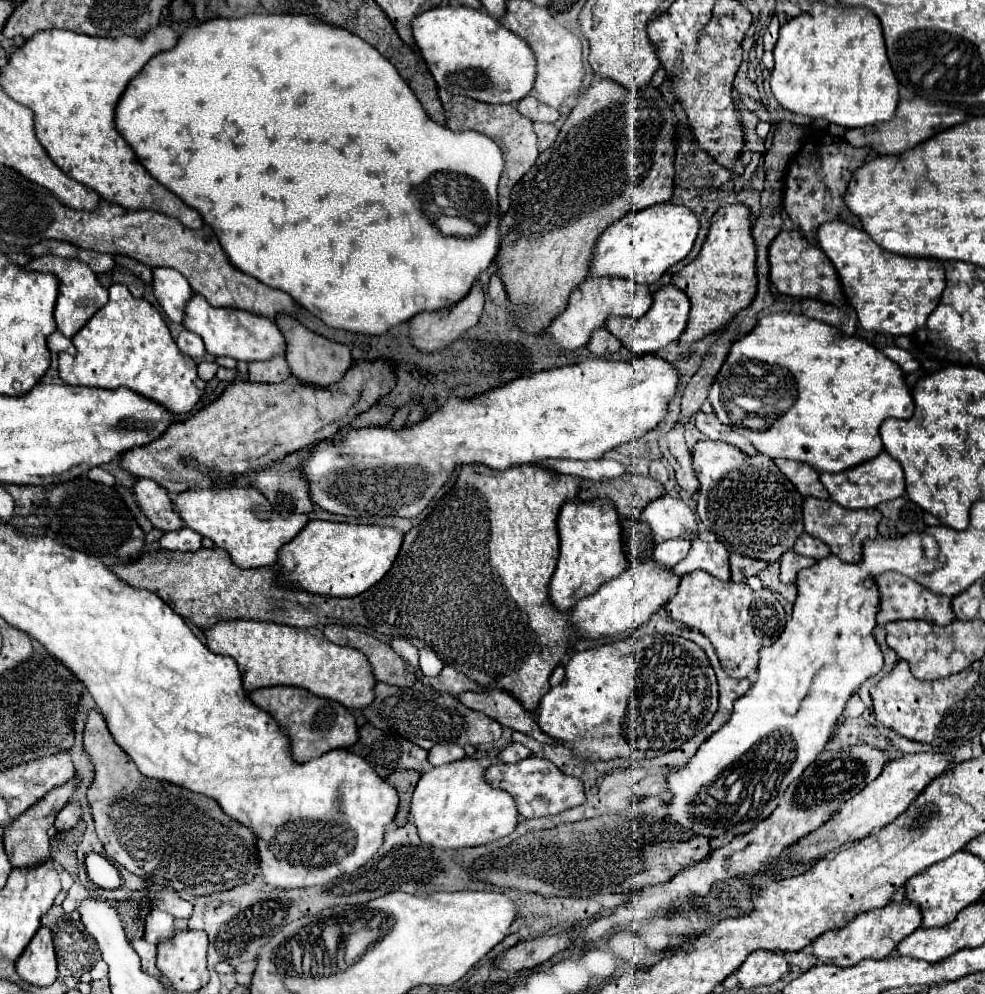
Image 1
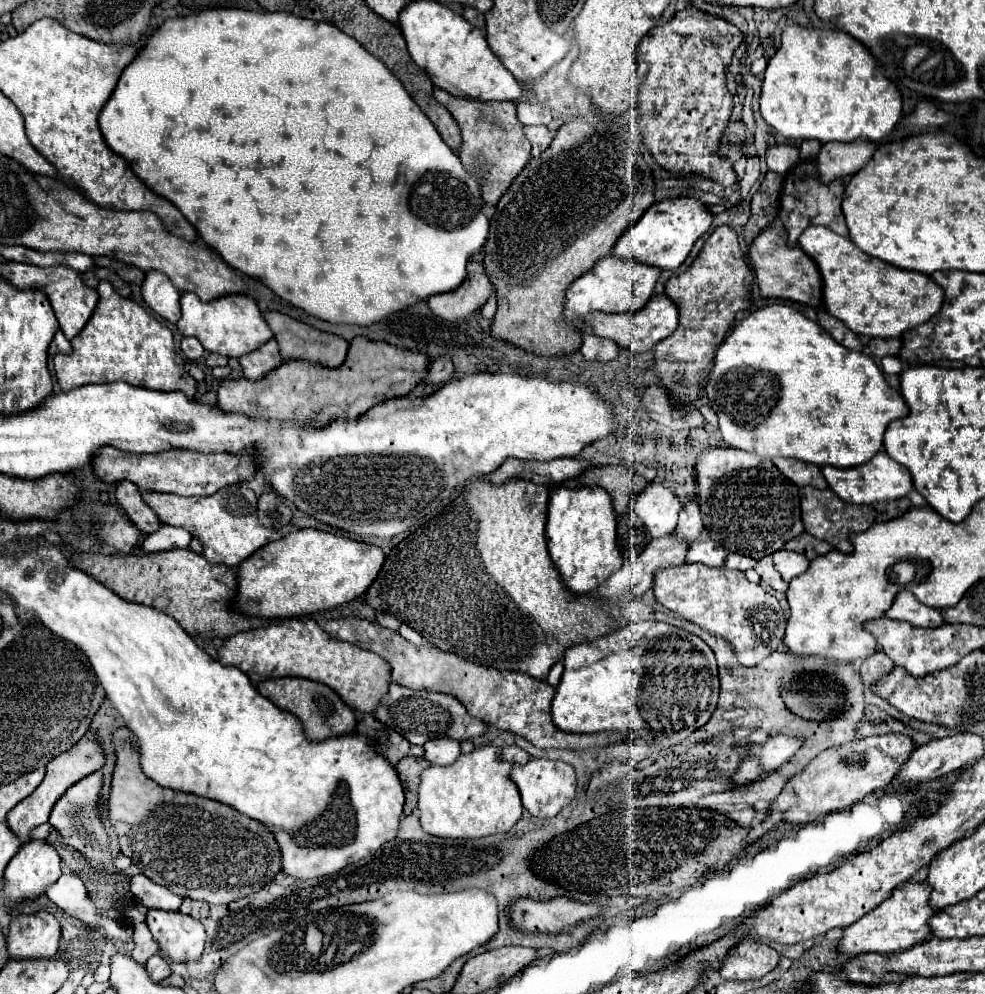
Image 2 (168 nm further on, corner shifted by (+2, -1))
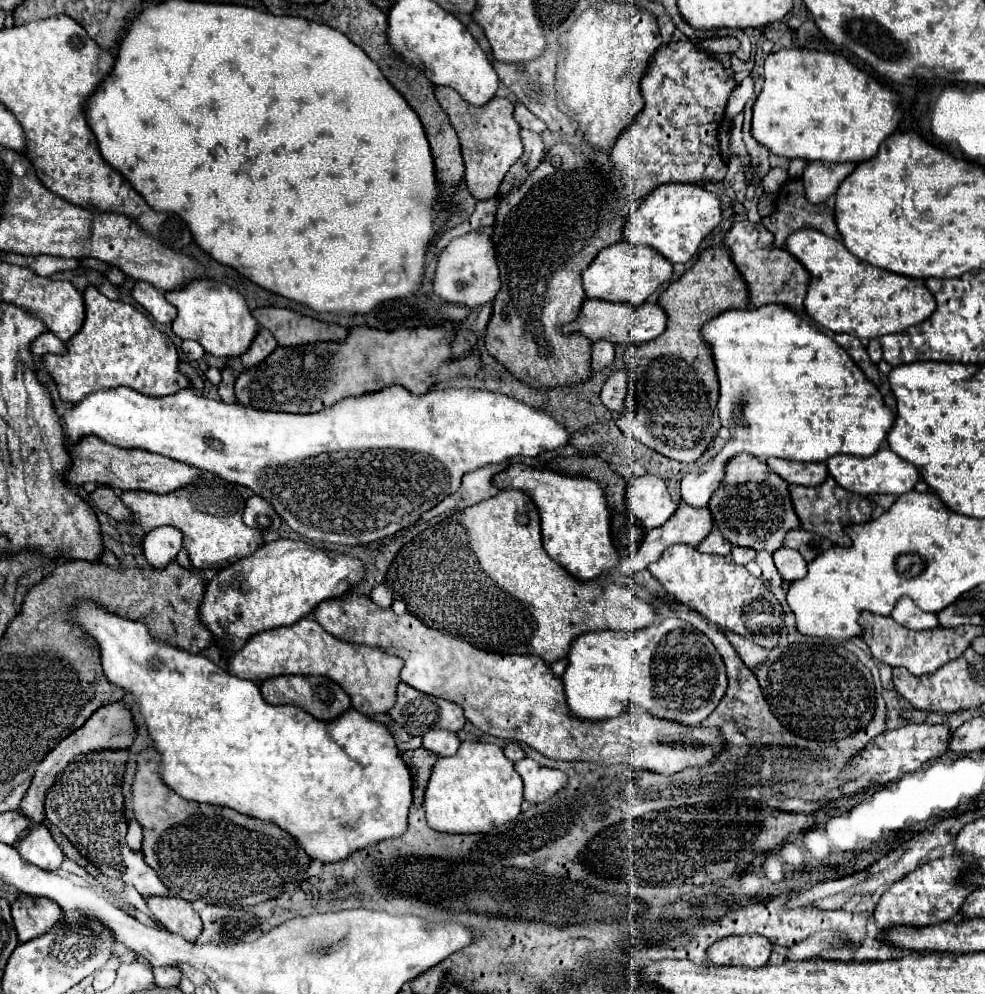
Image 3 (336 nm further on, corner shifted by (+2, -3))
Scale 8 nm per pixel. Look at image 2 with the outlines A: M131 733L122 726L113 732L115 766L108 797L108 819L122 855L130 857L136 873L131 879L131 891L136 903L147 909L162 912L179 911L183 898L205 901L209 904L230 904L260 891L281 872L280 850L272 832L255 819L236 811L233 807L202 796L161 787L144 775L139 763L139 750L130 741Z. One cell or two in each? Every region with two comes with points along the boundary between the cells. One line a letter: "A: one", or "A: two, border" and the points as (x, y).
A: two, border (136, 871), (160, 885), (183, 897)

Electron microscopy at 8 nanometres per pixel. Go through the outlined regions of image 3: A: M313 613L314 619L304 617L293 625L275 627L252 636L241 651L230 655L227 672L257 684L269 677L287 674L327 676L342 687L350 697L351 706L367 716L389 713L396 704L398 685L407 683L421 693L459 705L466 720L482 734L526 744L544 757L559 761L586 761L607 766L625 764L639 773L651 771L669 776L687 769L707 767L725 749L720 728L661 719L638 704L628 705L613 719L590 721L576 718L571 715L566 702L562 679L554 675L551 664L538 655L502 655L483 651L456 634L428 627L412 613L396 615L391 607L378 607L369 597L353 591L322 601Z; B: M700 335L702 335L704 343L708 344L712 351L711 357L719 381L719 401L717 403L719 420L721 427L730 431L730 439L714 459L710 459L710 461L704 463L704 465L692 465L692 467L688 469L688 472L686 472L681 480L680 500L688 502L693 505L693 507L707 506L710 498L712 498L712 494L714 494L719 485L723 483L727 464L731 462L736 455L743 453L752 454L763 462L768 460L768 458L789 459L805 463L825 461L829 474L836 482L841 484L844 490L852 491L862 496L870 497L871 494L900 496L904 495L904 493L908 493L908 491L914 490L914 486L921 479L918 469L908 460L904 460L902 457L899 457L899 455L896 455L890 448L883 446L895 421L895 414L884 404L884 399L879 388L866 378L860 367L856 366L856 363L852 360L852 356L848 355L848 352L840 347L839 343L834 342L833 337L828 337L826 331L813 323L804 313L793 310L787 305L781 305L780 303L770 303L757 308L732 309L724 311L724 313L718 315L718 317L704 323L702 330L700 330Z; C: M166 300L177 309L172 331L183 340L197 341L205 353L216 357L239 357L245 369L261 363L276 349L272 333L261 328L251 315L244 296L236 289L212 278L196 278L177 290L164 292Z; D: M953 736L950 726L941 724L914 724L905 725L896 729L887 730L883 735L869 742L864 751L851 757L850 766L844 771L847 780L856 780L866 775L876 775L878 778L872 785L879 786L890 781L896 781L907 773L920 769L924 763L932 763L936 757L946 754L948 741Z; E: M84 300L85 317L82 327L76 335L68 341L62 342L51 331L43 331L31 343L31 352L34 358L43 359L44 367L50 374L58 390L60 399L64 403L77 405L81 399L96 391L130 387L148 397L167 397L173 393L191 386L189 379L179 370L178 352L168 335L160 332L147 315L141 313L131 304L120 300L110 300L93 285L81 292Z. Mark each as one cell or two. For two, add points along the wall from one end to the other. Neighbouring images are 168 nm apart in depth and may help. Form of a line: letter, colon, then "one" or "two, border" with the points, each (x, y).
A: two, border (313, 619), (343, 640), (368, 644), (399, 656), (403, 661), (399, 672), (401, 681)
B: two, border (883, 446), (879, 447), (869, 456), (840, 453), (832, 455), (826, 462)
C: two, border (260, 327), (251, 342), (240, 356)
D: one
E: two, border (64, 342), (65, 350), (62, 353), (47, 353), (40, 357)

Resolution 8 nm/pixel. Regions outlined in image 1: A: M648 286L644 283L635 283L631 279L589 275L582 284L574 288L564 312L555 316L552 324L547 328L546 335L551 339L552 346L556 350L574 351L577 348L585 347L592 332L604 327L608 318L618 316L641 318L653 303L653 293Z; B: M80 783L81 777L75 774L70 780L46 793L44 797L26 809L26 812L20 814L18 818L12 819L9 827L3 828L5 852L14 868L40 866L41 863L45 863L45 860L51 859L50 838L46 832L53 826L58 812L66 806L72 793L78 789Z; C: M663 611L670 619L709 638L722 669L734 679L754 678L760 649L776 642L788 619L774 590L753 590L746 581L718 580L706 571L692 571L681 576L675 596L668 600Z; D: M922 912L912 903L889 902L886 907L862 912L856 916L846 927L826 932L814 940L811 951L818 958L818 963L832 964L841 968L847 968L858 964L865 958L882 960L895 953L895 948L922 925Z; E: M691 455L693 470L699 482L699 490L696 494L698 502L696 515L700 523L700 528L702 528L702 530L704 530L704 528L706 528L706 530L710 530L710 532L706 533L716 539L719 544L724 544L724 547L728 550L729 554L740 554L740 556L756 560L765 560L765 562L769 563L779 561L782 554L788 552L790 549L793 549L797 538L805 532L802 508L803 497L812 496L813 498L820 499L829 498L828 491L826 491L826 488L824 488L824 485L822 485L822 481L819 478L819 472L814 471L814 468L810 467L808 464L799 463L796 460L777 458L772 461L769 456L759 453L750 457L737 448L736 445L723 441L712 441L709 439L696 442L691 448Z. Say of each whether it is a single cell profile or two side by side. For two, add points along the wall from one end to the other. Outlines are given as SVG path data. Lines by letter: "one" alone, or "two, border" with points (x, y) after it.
A: one
B: one
C: one
D: one
E: two, border (773, 461), (787, 479), (803, 496)

